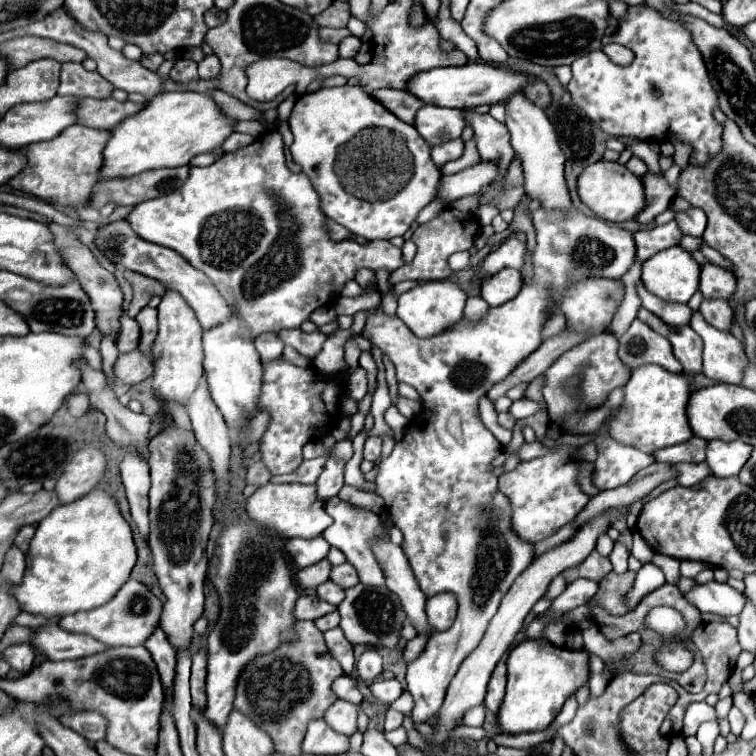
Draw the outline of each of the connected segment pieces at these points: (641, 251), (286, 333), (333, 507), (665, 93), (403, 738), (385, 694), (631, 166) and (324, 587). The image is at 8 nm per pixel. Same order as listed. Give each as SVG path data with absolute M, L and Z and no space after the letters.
M668 222L664 226L654 226L652 230L640 230L634 234L636 242L636 262L648 260L652 254L676 246L680 242L682 234L676 222Z
M284 328L278 332L278 338L286 344L286 346L292 346L296 348L302 356L312 360L316 354L320 352L324 340L326 340L326 334L322 332L302 332L300 328Z
M334 496L326 502L326 512L334 520L334 524L328 530L322 532L322 536L328 540L328 544L344 552L346 560L356 568L356 572L360 576L360 582L370 584L370 586L384 586L384 574L382 574L382 570L380 570L372 550L370 550L370 540L374 536L382 538L382 520L380 520L380 516L374 514L374 512L368 512L364 508L356 508L350 502L342 502L338 496Z
M628 6L626 16L620 20L616 34L602 38L602 44L610 44L610 42L616 42L616 44L622 44L622 46L630 48L630 50L634 52L634 56L636 56L634 62L628 64L628 66L616 66L616 64L610 62L610 58L608 58L604 52L600 52L600 50L598 50L598 52L588 52L586 56L582 56L582 58L578 58L576 62L572 62L572 72L574 72L574 76L572 76L570 84L568 84L568 90L570 90L572 100L576 102L576 106L580 106L580 108L588 114L588 118L592 118L604 132L608 132L608 134L612 134L612 136L630 136L630 138L636 138L636 140L650 140L650 142L666 142L666 140L672 142L672 140L674 140L674 142L688 144L688 146L692 146L690 162L692 162L694 166L706 166L712 158L716 158L716 154L724 148L724 142L722 142L722 132L724 132L724 128L722 128L722 124L718 124L716 118L714 118L714 108L718 108L718 94L716 94L716 88L714 88L712 82L710 82L710 76L708 76L706 64L704 64L704 60L702 60L702 54L700 54L700 50L696 48L694 38L692 38L692 34L686 30L684 22L680 22L678 18L664 18L658 10L650 10L648 6Z
M400 726L400 728L396 728L396 730L390 732L384 732L384 736L386 736L386 740L390 740L394 746L402 746L402 744L408 742L408 732L406 732L404 726Z
M378 678L374 684L370 684L370 692L372 692L372 696L376 696L380 702L392 704L396 698L400 698L400 694L404 692L404 686L402 686L396 678L392 678L392 680Z
M632 156L632 158L628 160L626 168L628 168L634 176L638 176L638 178L644 178L646 172L648 172L648 166L644 164L644 160L640 160L640 158L636 158L636 156Z
M332 580L320 584L316 594L318 594L318 598L322 598L322 600L326 600L330 604L336 604L336 606L344 600L344 590L340 586L336 586Z

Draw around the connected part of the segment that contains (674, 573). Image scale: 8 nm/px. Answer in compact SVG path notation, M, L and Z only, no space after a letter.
M654 554L652 564L655 564L664 572L668 584L678 584L678 580L680 580L680 562L676 558L662 556L662 554Z

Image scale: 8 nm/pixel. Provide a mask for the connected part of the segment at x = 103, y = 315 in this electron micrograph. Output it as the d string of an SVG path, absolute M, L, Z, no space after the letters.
M50 224L50 230L56 236L56 244L64 250L64 262L72 268L72 272L76 274L78 282L82 284L84 292L90 296L92 308L96 312L96 328L100 330L102 336L112 336L114 342L120 336L120 318L122 318L122 304L124 304L124 292L118 284L118 280L114 278L112 272L108 272L106 268L102 268L96 258L92 256L92 252L72 234L70 228L58 226L58 224Z

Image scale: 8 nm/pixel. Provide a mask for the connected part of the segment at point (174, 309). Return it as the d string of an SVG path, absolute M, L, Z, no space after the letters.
M166 288L162 302L158 306L158 336L154 340L152 352L154 352L154 382L152 382L152 390L156 400L160 402L168 402L168 400L176 400L186 404L186 400L190 398L192 390L196 390L198 380L202 376L202 326L194 314L194 310L184 302L184 298Z

